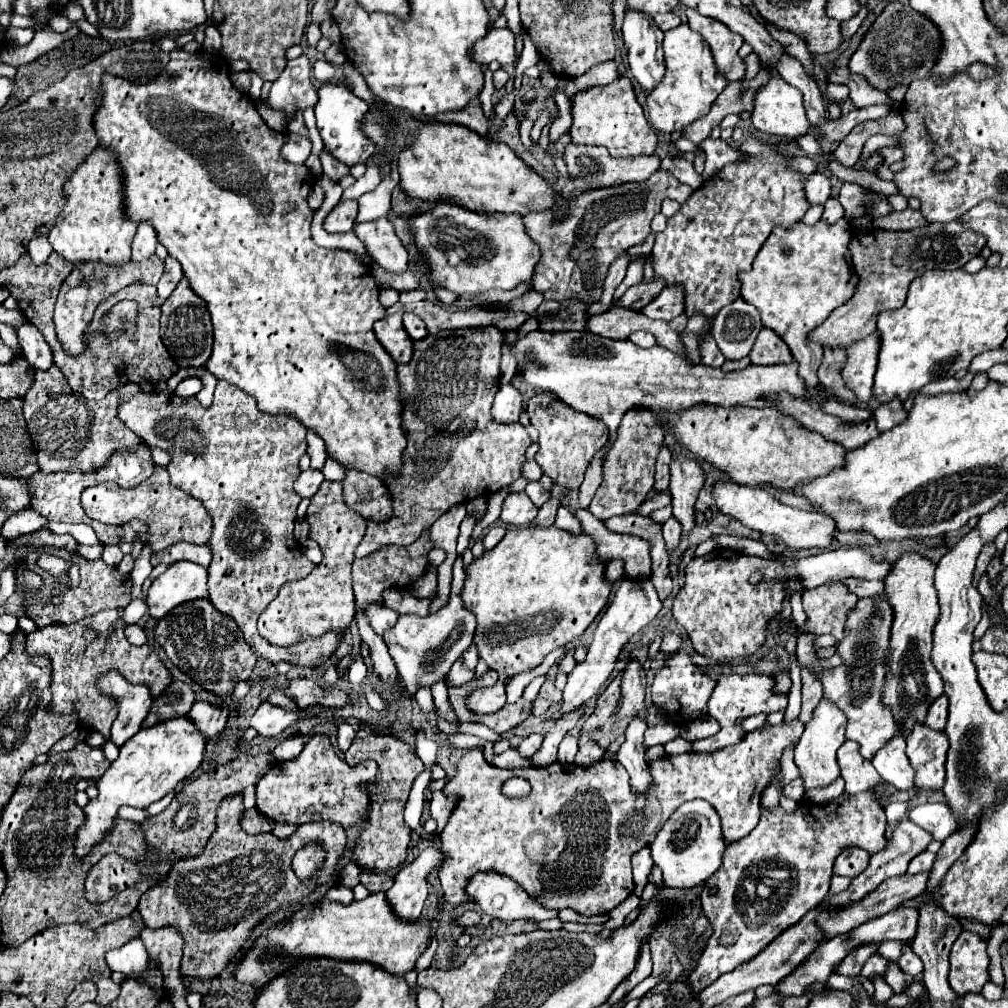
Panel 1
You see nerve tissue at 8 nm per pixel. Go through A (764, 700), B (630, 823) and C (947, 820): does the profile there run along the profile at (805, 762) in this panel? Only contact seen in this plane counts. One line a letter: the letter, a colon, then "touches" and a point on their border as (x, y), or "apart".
A: apart
B: touches (801, 734)
C: apart

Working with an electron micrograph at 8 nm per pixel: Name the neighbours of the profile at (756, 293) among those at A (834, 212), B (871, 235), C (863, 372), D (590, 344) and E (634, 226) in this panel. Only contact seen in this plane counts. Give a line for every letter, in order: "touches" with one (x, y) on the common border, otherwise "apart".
A: touches (830, 222)
B: touches (821, 324)
C: apart
D: touches (804, 378)
E: apart

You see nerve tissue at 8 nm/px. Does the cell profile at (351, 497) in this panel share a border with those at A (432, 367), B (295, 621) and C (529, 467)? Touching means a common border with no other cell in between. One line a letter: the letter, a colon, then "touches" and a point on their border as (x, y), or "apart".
A: touches (391, 505)
B: touches (349, 505)
C: apart

